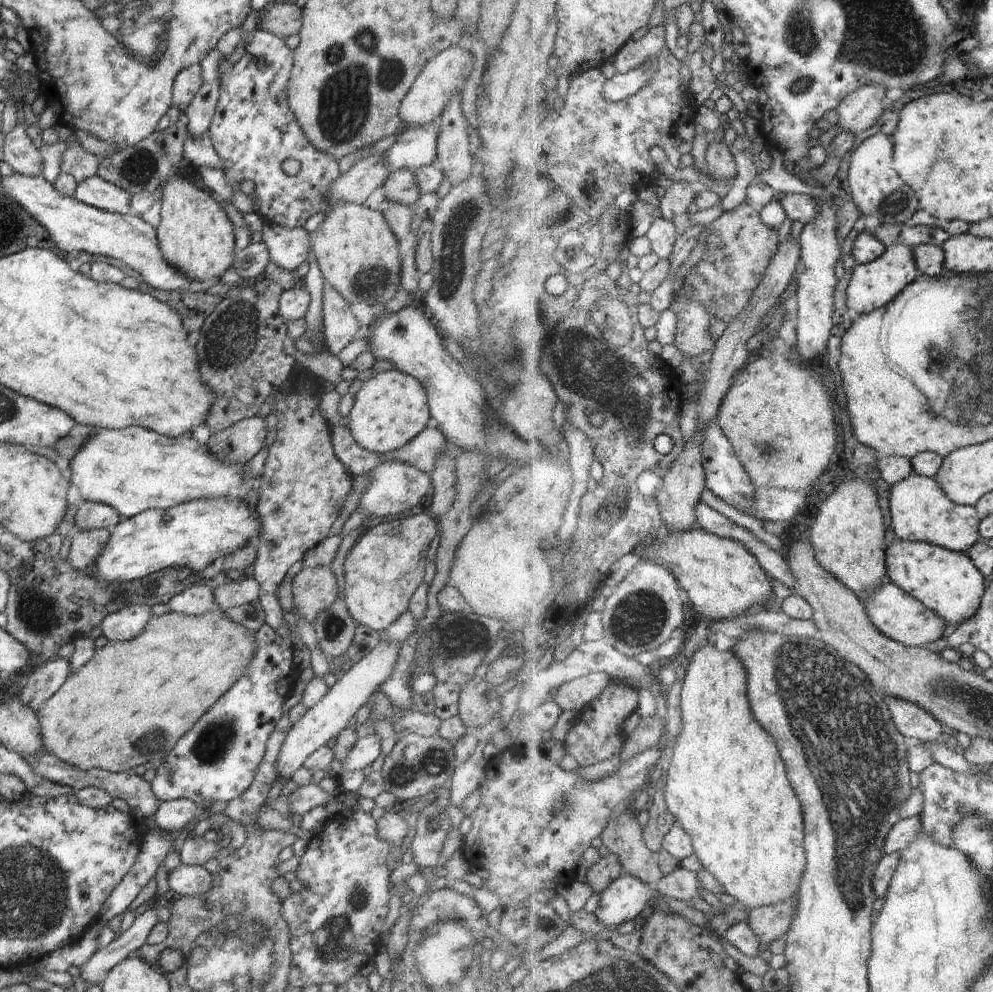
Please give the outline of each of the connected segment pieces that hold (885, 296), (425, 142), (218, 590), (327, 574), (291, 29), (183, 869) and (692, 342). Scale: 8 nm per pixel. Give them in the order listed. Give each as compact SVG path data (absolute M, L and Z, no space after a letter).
M895 244L888 247L880 259L871 263L858 264L849 286L849 306L856 317L869 315L884 307L888 307L906 287L916 282L922 275L918 266L914 249L907 244Z
M410 125L400 133L396 143L384 152L386 166L391 172L401 168L414 171L424 165L434 164L439 139L436 125Z
M246 577L239 583L227 578L224 584L218 585L213 590L213 601L223 611L240 606L246 602L259 600L260 585L258 581L251 577Z
M302 567L292 580L292 596L295 614L314 624L318 613L338 598L334 573L330 567Z
M276 2L268 12L261 14L265 17L262 21L258 20L256 30L262 29L263 31L271 32L281 39L296 36L300 32L303 9L294 2Z
M180 863L169 874L171 897L199 897L212 886L211 874L204 868Z
M680 294L671 306L679 316L679 331L675 346L683 353L702 356L706 352L715 352L717 341L712 338L711 312L701 302Z

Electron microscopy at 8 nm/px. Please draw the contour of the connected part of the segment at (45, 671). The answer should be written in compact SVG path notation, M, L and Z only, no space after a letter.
M60 657L38 664L26 675L26 686L20 690L20 702L37 713L45 702L66 682L70 676L69 660Z

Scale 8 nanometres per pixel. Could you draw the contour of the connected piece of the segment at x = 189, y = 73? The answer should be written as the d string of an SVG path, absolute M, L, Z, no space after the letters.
M192 65L181 70L175 78L171 106L185 111L203 83L202 65Z

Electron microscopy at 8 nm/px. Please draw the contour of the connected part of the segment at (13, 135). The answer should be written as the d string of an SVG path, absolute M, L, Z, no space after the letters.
M18 124L3 140L3 160L12 166L14 173L27 177L42 176L42 157L37 146L27 135L25 124Z

